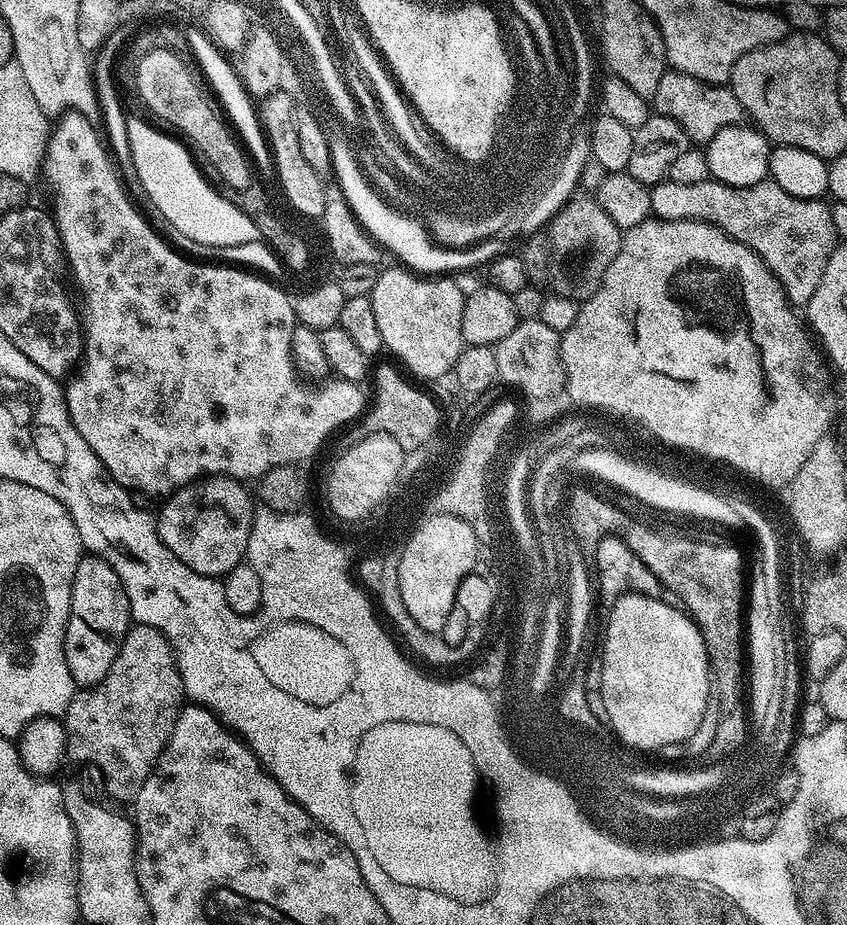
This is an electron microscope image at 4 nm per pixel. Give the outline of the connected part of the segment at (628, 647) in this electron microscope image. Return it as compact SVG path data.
M621 596L619 600L611 605L612 613L608 616L608 629L604 632L604 653L600 656L600 668L598 674L602 678L602 684L599 688L602 698L605 699L606 714L608 715L607 723L610 725L612 732L620 744L633 748L656 748L663 750L667 744L683 744L689 740L700 724L705 723L710 708L710 669L708 666L708 651L704 645L702 634L697 630L696 624L692 621L691 616L679 607L671 608L664 601L664 598L654 596Z

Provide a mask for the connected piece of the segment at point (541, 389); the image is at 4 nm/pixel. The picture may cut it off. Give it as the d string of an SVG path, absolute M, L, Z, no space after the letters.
M520 320L502 342L494 345L498 358L498 374L503 383L517 388L528 400L548 400L559 397L563 390L559 349L561 333L550 330L546 322Z

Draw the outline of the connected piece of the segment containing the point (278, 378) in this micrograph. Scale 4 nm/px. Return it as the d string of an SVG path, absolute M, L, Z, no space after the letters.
M70 112L55 121L50 132L48 150L44 153L42 176L48 179L48 184L56 195L56 208L54 207L56 229L60 231L64 243L64 254L70 265L74 284L76 280L77 286L84 291L84 304L88 307L88 316L86 312L86 319L82 324L84 334L82 363L75 375L67 381L69 384L66 384L68 413L78 434L86 438L86 446L90 446L90 450L98 454L106 471L121 486L141 496L167 498L179 488L185 488L187 484L210 476L226 475L241 482L249 482L248 480L252 479L255 481L278 466L299 465L304 462L300 460L310 459L323 446L324 439L335 428L350 423L352 419L355 421L365 411L366 396L364 400L359 384L336 378L333 379L333 384L320 388L317 392L300 384L301 379L292 362L292 335L298 327L298 321L290 296L288 300L287 294L282 289L275 288L272 285L275 283L271 279L255 271L245 270L240 266L221 266L219 263L204 264L208 262L197 262L173 248L167 239L144 219L143 212L128 195L119 171L110 159L109 149L101 133L84 116Z

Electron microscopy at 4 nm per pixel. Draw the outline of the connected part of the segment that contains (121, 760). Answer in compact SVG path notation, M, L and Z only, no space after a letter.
M133 623L129 628L114 666L106 674L101 684L77 691L62 717L64 731L68 733L67 755L76 760L93 764L104 775L108 792L116 800L131 801L148 781L156 761L168 745L174 722L178 722L180 709L185 707L184 683L176 665L176 653L168 645L168 639L154 626Z

